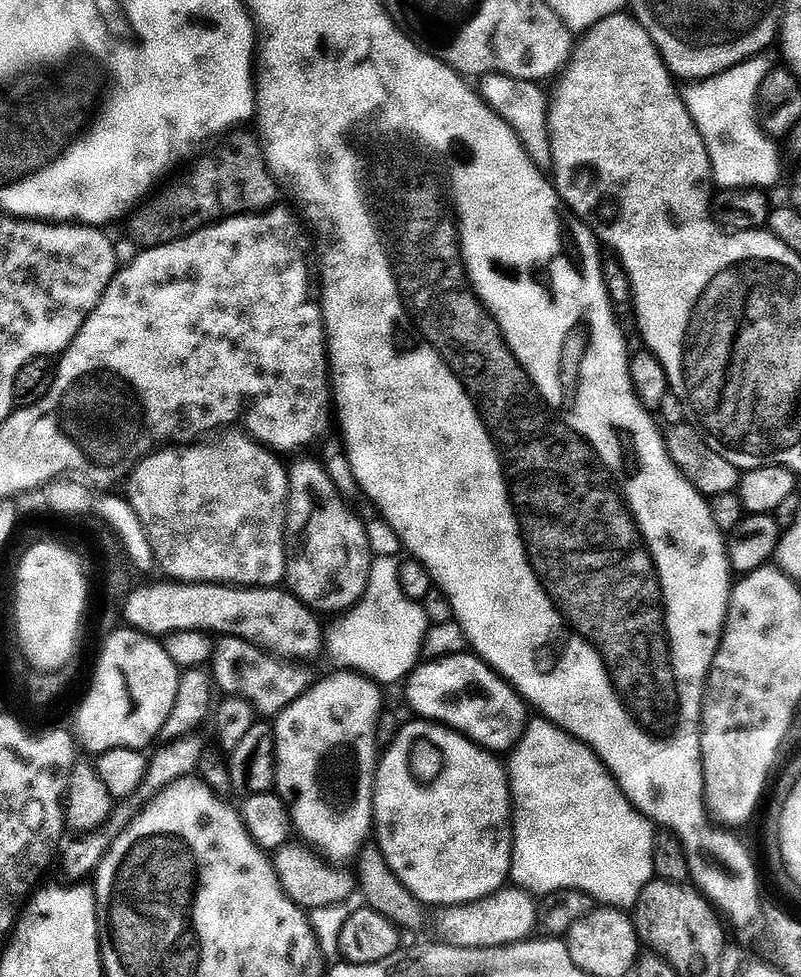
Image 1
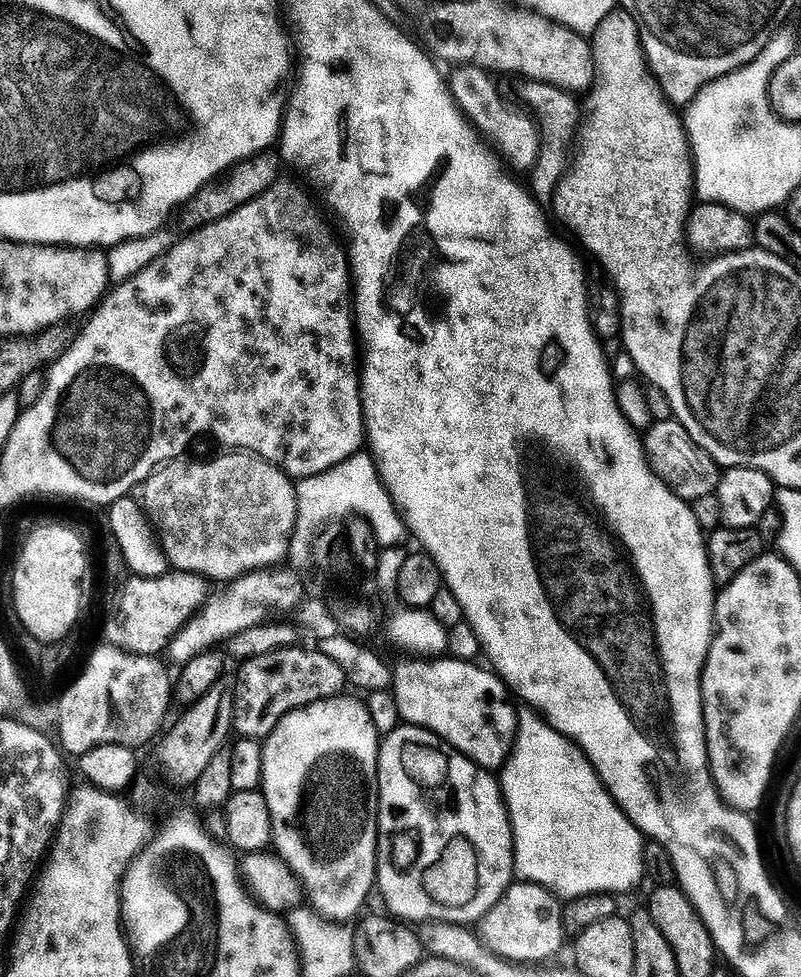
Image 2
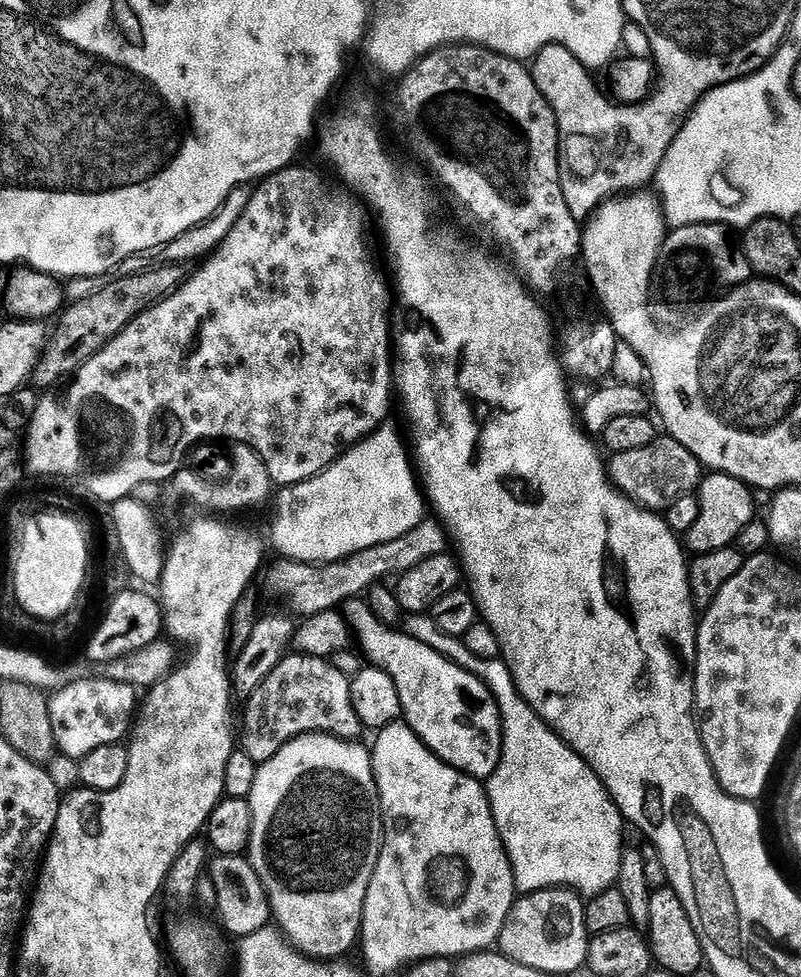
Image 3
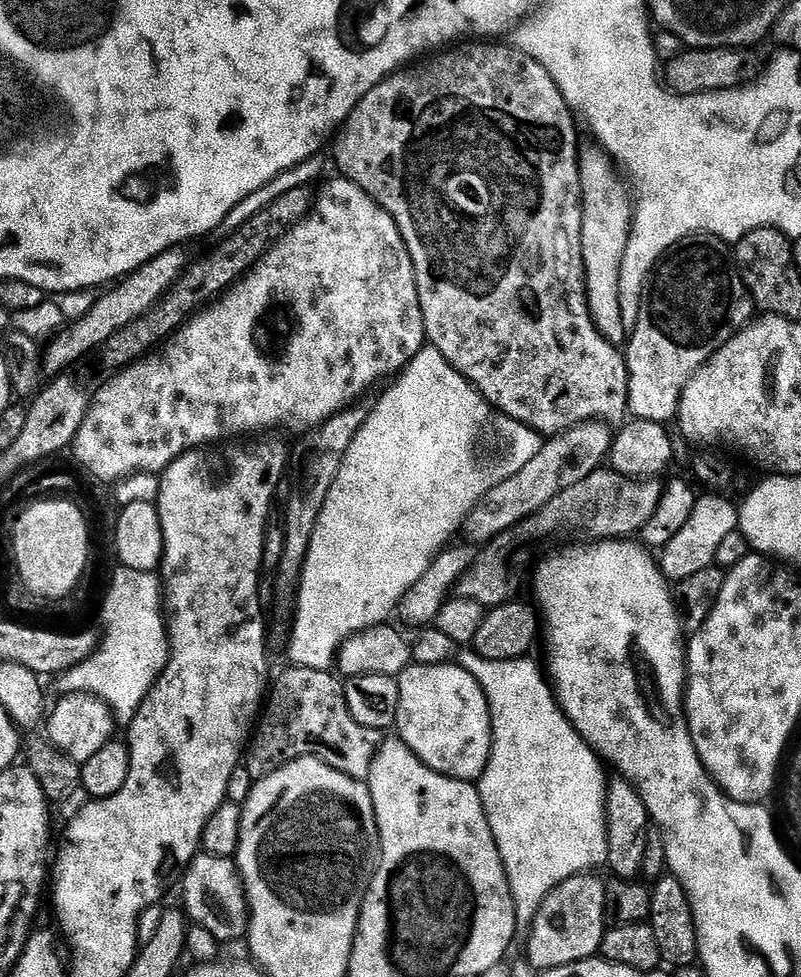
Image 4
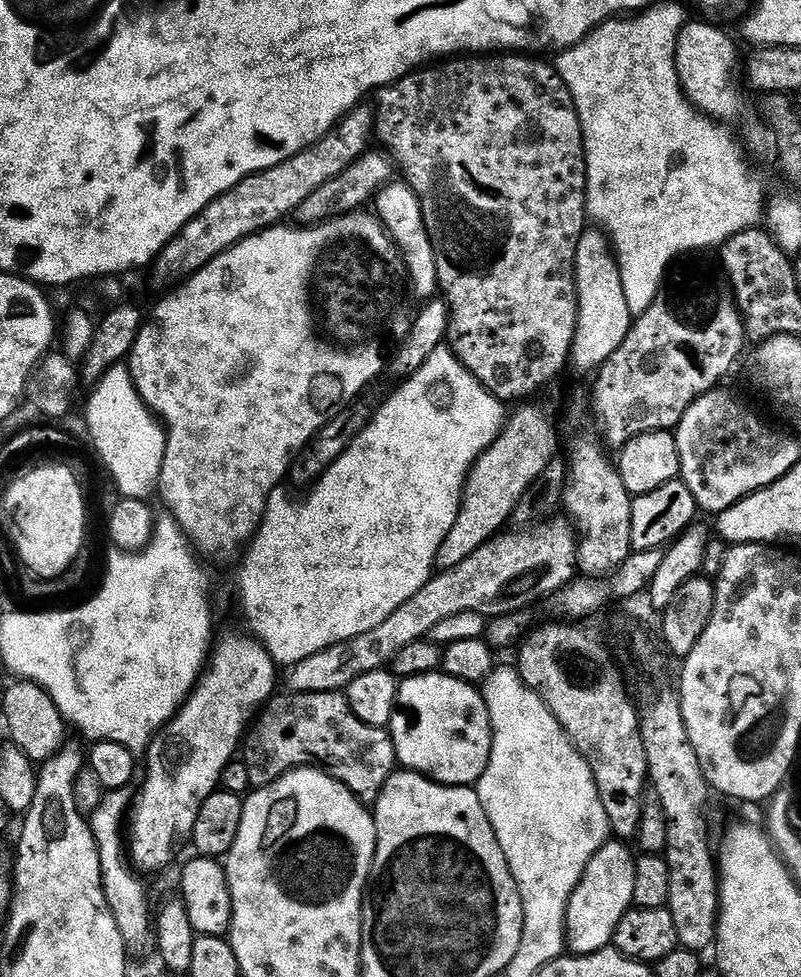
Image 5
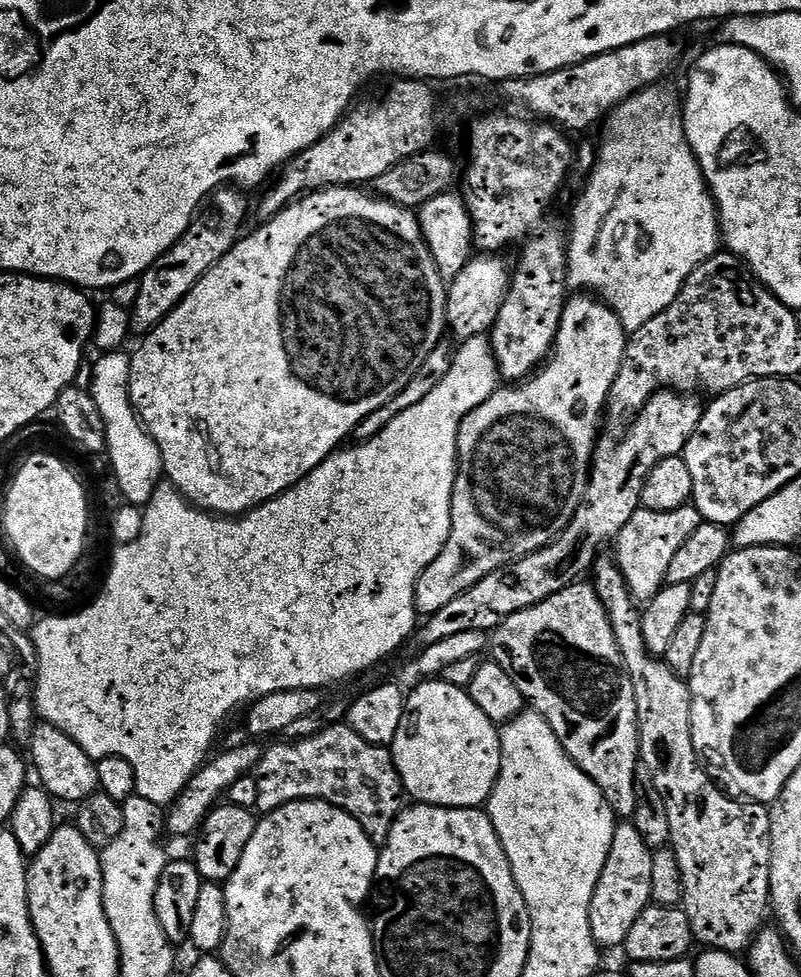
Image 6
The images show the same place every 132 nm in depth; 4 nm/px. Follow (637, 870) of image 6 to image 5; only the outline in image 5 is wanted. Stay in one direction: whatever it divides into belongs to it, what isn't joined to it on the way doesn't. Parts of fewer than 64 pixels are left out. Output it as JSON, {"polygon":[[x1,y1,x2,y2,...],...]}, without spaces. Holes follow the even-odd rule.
{"polygon":[[616,842,604,843,586,866,570,898,564,919,564,939,573,957,605,951,615,941,616,928,622,918,633,907,636,860,624,848,627,847]]}

